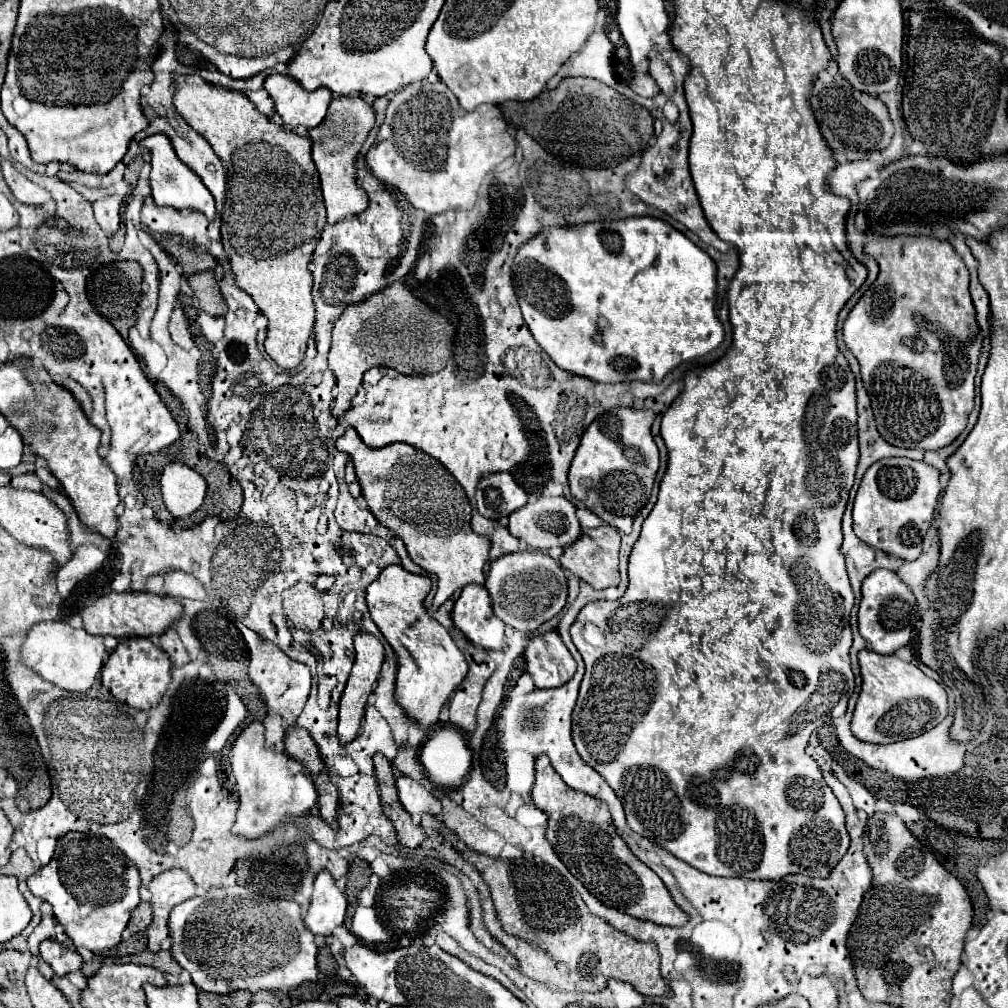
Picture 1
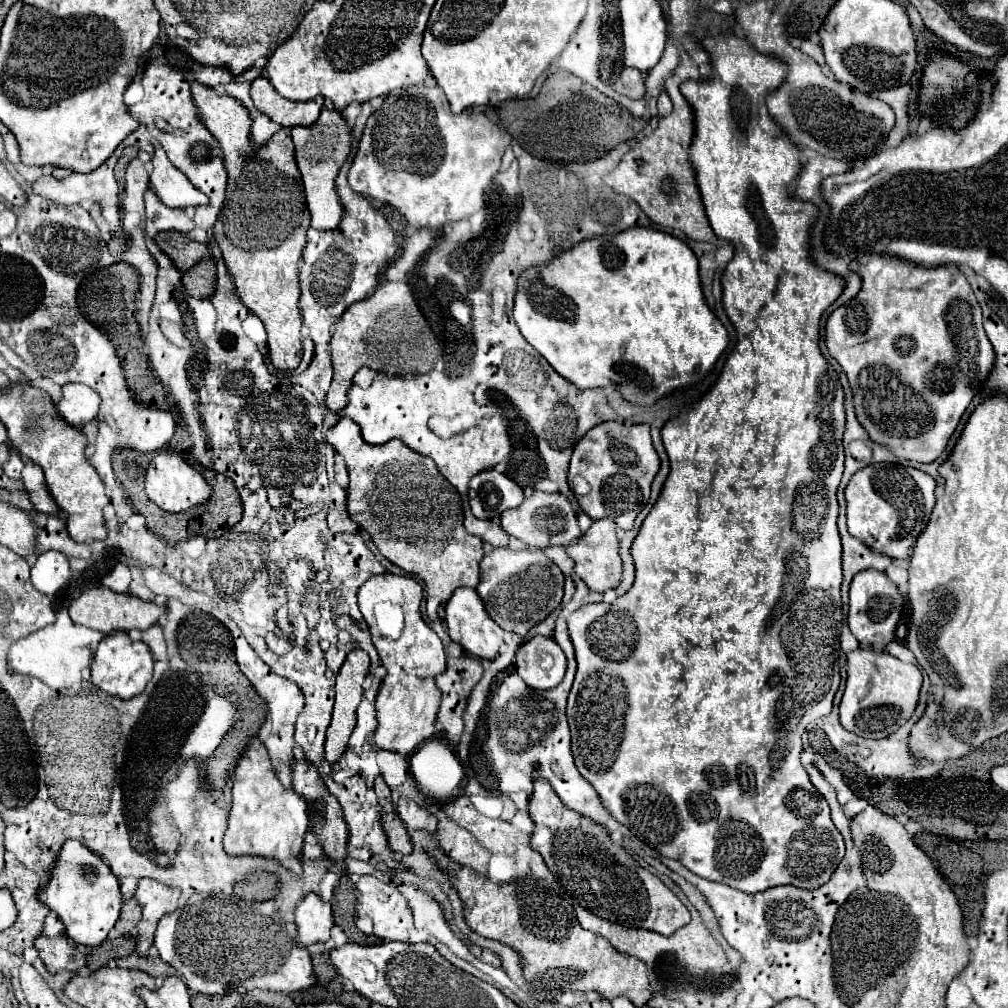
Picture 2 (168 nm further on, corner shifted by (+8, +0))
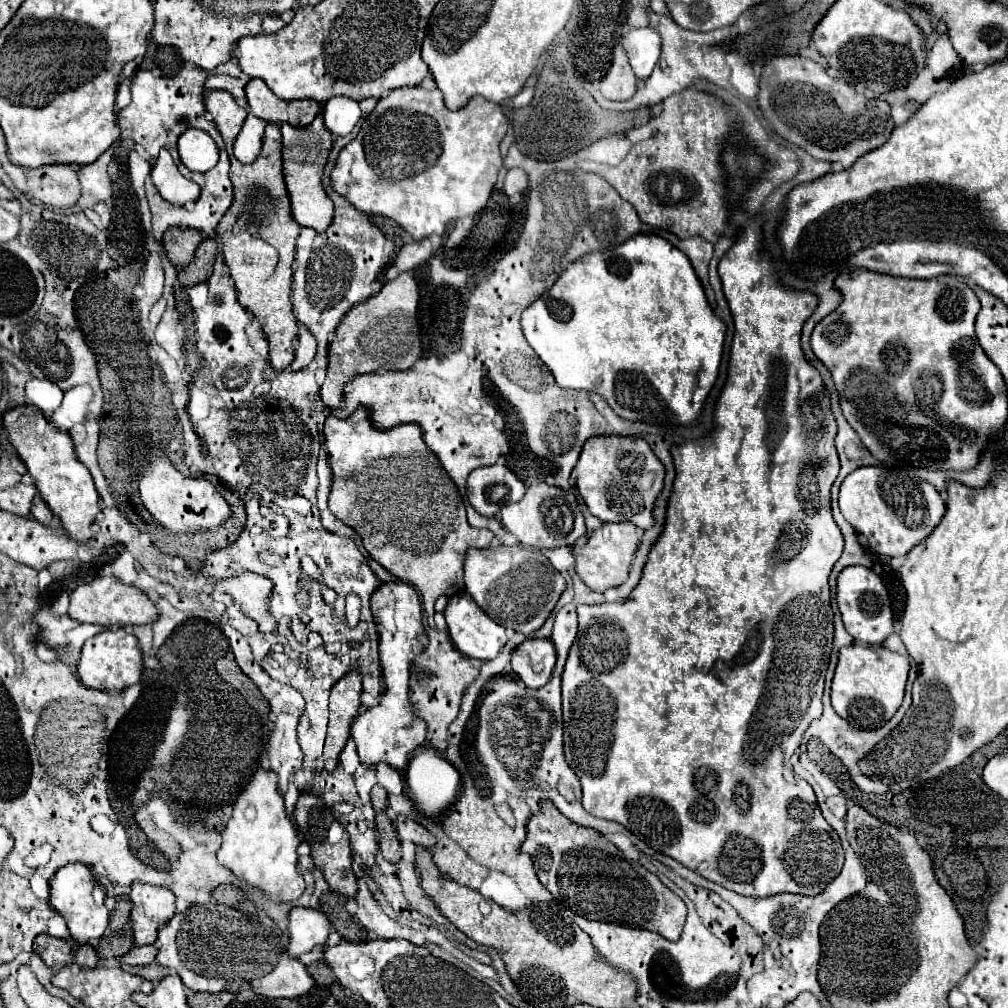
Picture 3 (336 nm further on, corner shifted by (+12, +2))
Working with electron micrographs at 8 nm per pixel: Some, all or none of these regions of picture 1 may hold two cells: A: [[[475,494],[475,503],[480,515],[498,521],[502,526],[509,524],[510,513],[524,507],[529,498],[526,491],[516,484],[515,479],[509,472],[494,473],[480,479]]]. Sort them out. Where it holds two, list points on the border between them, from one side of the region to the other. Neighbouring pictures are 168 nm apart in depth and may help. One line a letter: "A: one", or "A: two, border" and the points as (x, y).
A: one

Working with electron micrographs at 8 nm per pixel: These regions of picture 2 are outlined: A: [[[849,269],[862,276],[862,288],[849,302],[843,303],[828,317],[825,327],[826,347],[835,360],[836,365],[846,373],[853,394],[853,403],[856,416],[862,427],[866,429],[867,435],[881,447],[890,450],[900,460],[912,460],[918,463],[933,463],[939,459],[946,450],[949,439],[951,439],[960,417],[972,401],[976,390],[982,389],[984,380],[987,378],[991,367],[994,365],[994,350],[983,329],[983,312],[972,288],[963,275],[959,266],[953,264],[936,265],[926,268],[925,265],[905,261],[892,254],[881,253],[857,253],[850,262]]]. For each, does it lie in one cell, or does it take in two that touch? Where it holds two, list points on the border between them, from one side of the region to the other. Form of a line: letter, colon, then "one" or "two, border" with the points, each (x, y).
A: one

